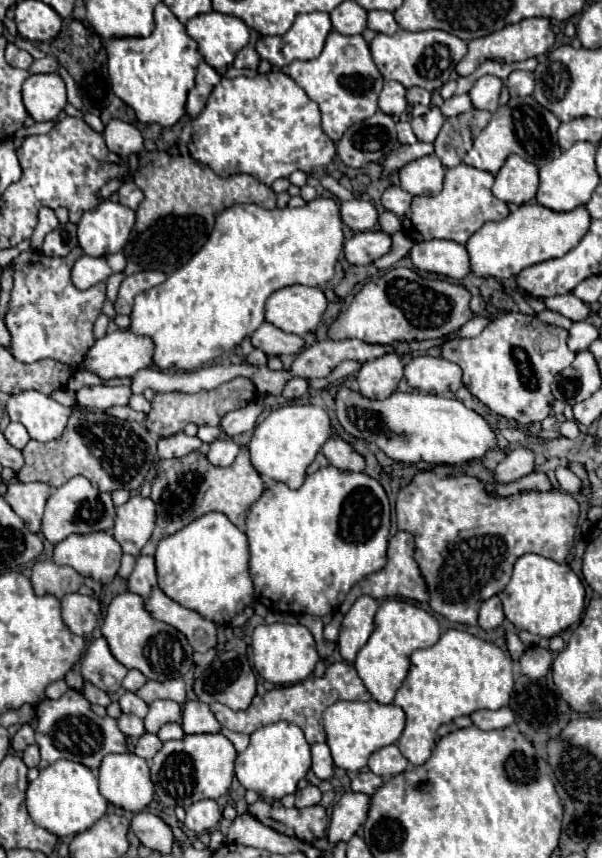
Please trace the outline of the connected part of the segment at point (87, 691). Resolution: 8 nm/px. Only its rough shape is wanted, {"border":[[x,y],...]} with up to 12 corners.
{"border":[[84,684],[84,696],[90,704],[104,708],[110,704],[108,694],[96,686]]}

